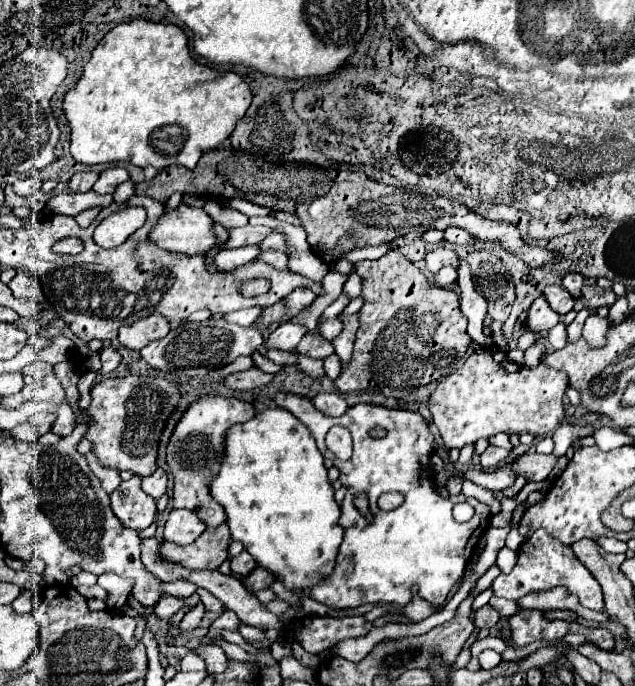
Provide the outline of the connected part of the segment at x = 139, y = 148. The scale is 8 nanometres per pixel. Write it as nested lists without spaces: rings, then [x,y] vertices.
[[[133,20],[133,22],[119,24],[117,28],[109,30],[109,34],[105,34],[105,38],[101,38],[99,46],[91,52],[91,60],[85,64],[83,76],[65,94],[63,112],[65,112],[65,118],[67,118],[69,128],[71,128],[71,156],[75,158],[75,162],[93,166],[93,164],[129,160],[131,164],[141,166],[141,168],[145,168],[145,166],[151,164],[157,170],[161,170],[161,168],[167,168],[167,166],[173,166],[173,164],[181,164],[185,168],[197,166],[197,162],[199,162],[199,158],[203,156],[205,150],[211,150],[219,142],[223,142],[225,138],[229,138],[229,134],[233,132],[235,124],[245,116],[249,104],[251,104],[251,90],[249,90],[247,82],[243,80],[243,76],[239,76],[235,72],[219,72],[215,68],[203,66],[203,64],[195,62],[193,58],[189,58],[187,36],[185,36],[185,32],[179,26],[175,26],[175,24],[161,24],[161,22],[149,22],[149,20]]]

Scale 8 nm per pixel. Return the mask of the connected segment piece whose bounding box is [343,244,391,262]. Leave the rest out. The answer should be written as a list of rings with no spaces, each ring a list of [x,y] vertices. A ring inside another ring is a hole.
[[[381,244],[381,246],[375,246],[375,248],[363,248],[363,250],[349,252],[349,254],[343,256],[343,258],[351,260],[351,262],[359,262],[359,260],[379,260],[379,258],[381,258],[385,252],[389,252],[389,250],[391,250],[389,244]]]

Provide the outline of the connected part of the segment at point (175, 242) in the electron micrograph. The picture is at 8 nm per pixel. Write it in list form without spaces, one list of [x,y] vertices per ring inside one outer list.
[[[179,204],[175,210],[165,210],[157,224],[149,230],[149,240],[163,250],[183,254],[205,254],[215,248],[213,220],[203,208]]]

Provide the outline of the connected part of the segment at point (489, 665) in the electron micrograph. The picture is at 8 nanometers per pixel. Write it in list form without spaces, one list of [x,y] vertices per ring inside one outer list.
[[[484,650],[478,656],[481,668],[484,670],[490,670],[496,667],[501,661],[501,655],[493,650]]]

